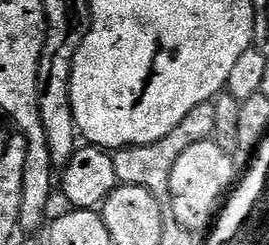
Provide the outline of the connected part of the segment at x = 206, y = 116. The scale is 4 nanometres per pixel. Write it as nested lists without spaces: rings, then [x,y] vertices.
[[[213,102],[198,104],[197,107],[191,108],[191,112],[187,112],[187,116],[183,116],[183,120],[179,120],[179,124],[175,124],[175,128],[171,128],[171,132],[167,132],[167,136],[163,136],[163,140],[155,140],[151,144],[142,146],[125,146],[121,150],[112,151],[118,183],[147,188],[147,192],[151,192],[151,196],[155,196],[155,200],[159,200],[161,207],[168,207],[171,172],[174,170],[179,156],[183,156],[183,152],[187,152],[187,148],[191,148],[191,144],[210,141],[214,132],[215,108]]]

